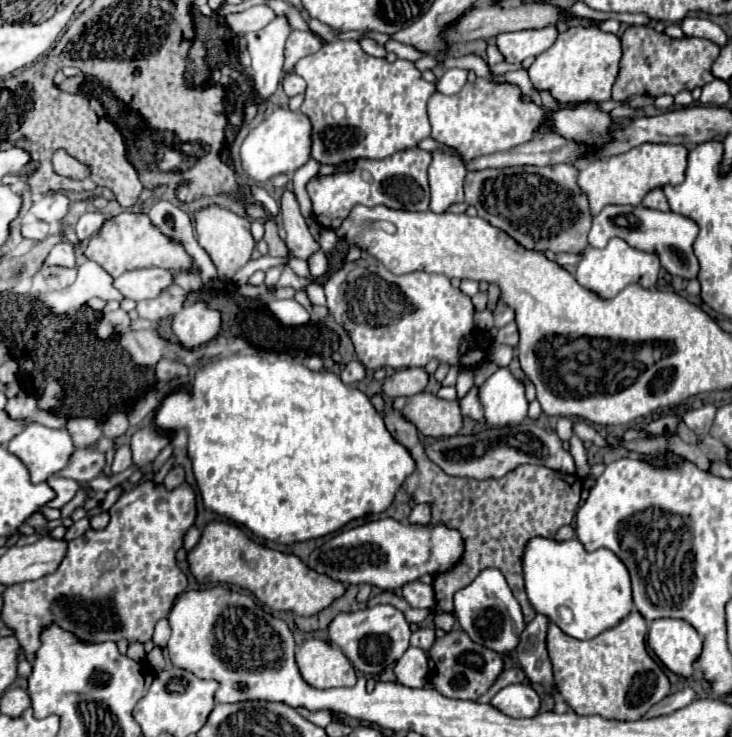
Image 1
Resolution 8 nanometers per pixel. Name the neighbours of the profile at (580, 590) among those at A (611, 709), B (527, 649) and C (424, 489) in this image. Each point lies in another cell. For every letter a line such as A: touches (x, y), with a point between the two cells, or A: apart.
A: touches (594, 636)
B: touches (543, 615)
C: touches (522, 572)

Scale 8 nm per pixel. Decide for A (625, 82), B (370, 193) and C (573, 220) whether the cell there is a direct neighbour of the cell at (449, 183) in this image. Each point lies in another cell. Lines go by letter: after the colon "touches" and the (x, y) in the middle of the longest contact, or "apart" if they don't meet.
A: apart
B: touches (428, 182)
C: touches (462, 187)

